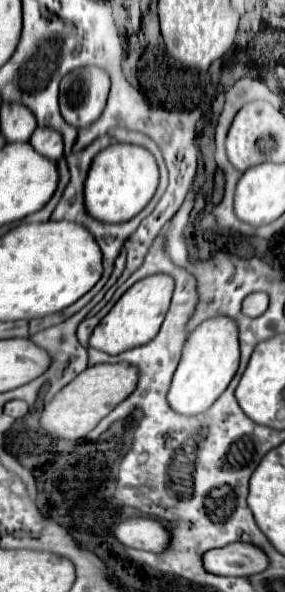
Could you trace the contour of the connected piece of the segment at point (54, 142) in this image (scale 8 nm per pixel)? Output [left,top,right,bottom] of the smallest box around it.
[30,128,64,160]

